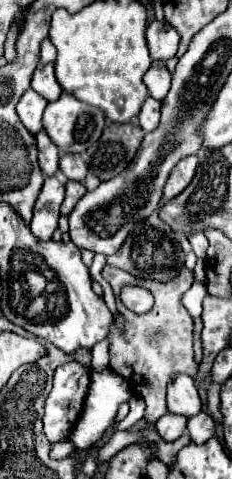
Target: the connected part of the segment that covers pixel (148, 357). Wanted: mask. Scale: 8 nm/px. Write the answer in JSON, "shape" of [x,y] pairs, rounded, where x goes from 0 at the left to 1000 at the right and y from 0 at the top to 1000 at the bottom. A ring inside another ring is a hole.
{"shape":[[[457,551],[440,576],[474,589],[500,618],[517,614],[517,601],[534,593],[621,597],[664,618],[664,639],[629,656],[578,656],[509,626],[500,630],[509,656],[543,664],[543,697],[509,697],[509,681],[491,681],[491,672],[466,697],[474,768],[552,793],[578,823],[621,831],[629,839],[621,873],[638,877],[638,885],[664,885],[690,868],[724,860],[716,802],[733,797],[750,777],[853,777],[853,760],[836,752],[836,731],[828,731],[828,660],[784,635],[784,614],[836,593],[836,568],[784,555],[767,576],[741,580],[733,589],[672,589],[672,585],[603,585],[500,555]]]}

